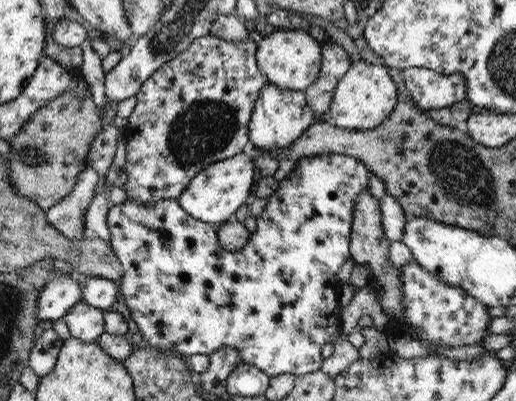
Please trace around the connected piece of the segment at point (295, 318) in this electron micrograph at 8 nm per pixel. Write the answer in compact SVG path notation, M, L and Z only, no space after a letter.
M319 154L301 157L290 173L278 183L276 191L269 197L265 208L256 221L256 232L249 235L246 245L236 252L229 252L223 248L218 239L216 226L195 220L190 213L179 204L178 199L161 199L153 202L126 199L109 209L106 225L110 232L110 245L115 256L123 265L124 276L119 281L119 289L123 293L127 309L131 312L133 320L137 323L141 334L148 342L148 346L162 349L182 357L193 354L208 354L215 352L223 346L232 346L242 352L241 362L251 364L262 369L270 377L280 374L303 375L315 372L322 365L322 347L324 344L335 342L341 336L341 322L339 322L339 308L337 298L343 284L337 280L337 270L350 258L350 240L352 231L353 213L357 197L364 190L371 188L369 180L370 169L357 157L344 154Z

